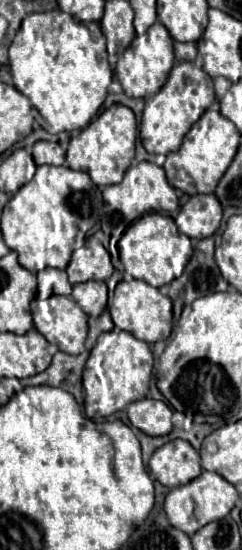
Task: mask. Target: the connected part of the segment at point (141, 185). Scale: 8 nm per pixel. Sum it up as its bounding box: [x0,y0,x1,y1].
[100,162,178,236]

